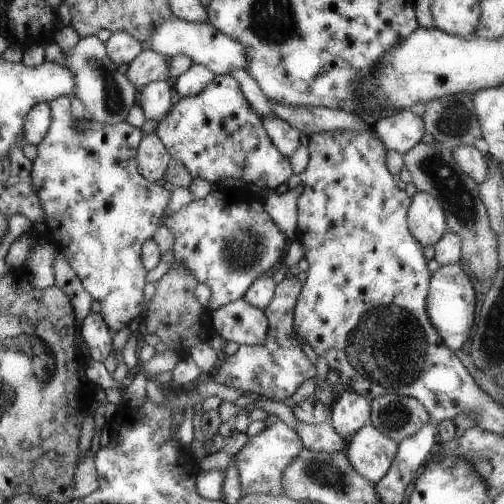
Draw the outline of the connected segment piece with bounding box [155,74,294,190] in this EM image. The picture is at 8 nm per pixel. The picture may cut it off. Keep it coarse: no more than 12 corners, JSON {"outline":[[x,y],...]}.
{"outline":[[230,74],[155,134],[193,179],[283,189],[294,173]]}

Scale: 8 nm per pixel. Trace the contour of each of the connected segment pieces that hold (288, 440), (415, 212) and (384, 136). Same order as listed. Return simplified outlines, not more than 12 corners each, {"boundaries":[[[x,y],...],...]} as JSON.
{"boundaries":[[[280,419],[233,458],[242,494],[284,495],[284,469],[302,449]],[[424,191],[411,197],[407,225],[424,248],[448,232],[442,205]],[[406,109],[373,129],[402,156],[427,132],[423,116]]]}

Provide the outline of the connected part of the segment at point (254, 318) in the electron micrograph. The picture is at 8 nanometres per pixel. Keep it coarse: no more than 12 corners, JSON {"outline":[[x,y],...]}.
{"outline":[[243,298],[211,311],[214,332],[227,342],[260,345],[269,322]]}

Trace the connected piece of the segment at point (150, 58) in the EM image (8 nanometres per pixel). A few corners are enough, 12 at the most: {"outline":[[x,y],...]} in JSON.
{"outline":[[144,49],[129,64],[127,76],[142,88],[167,80],[170,60]]}

